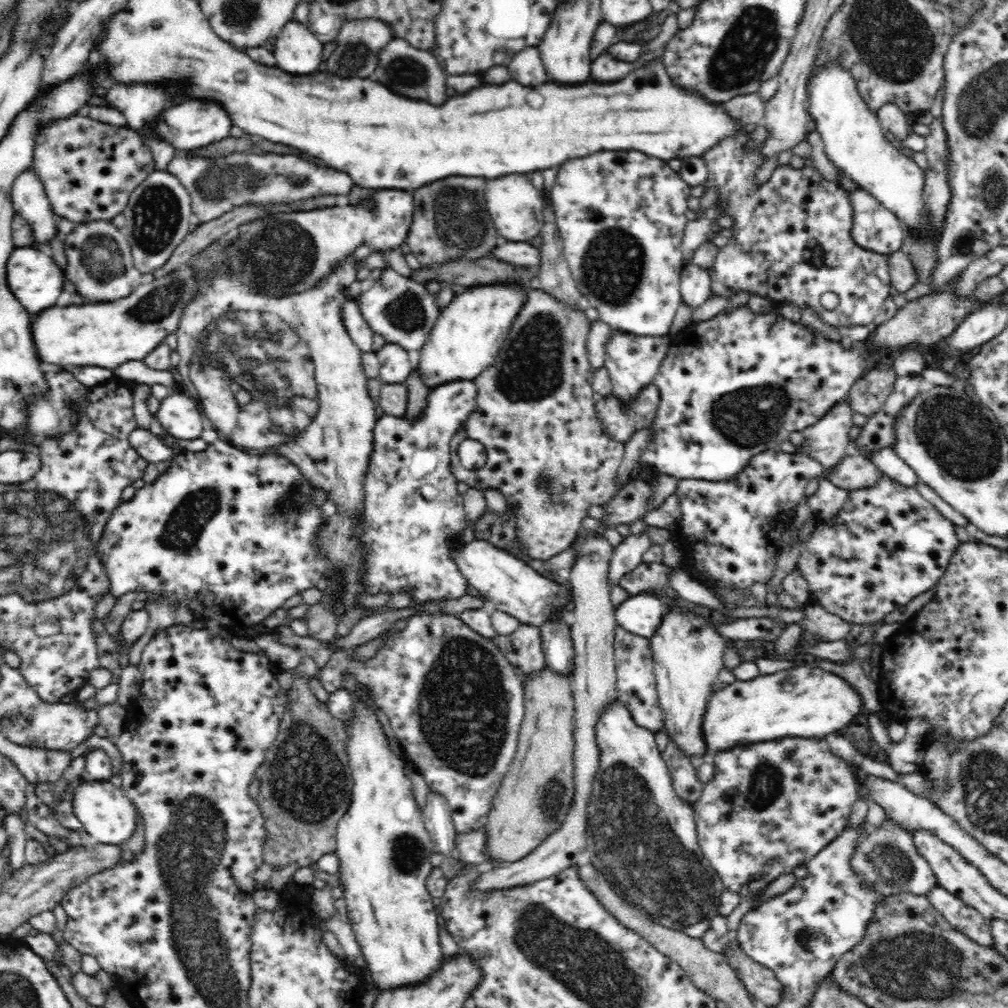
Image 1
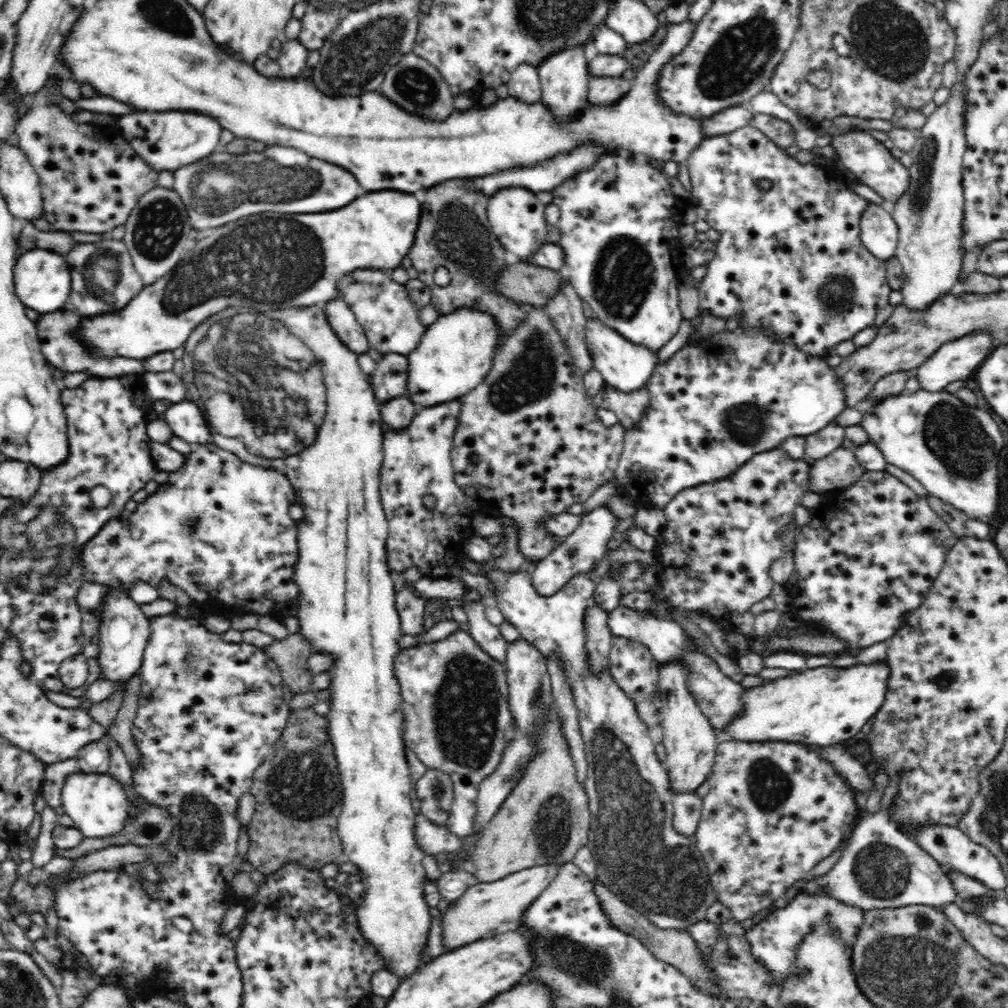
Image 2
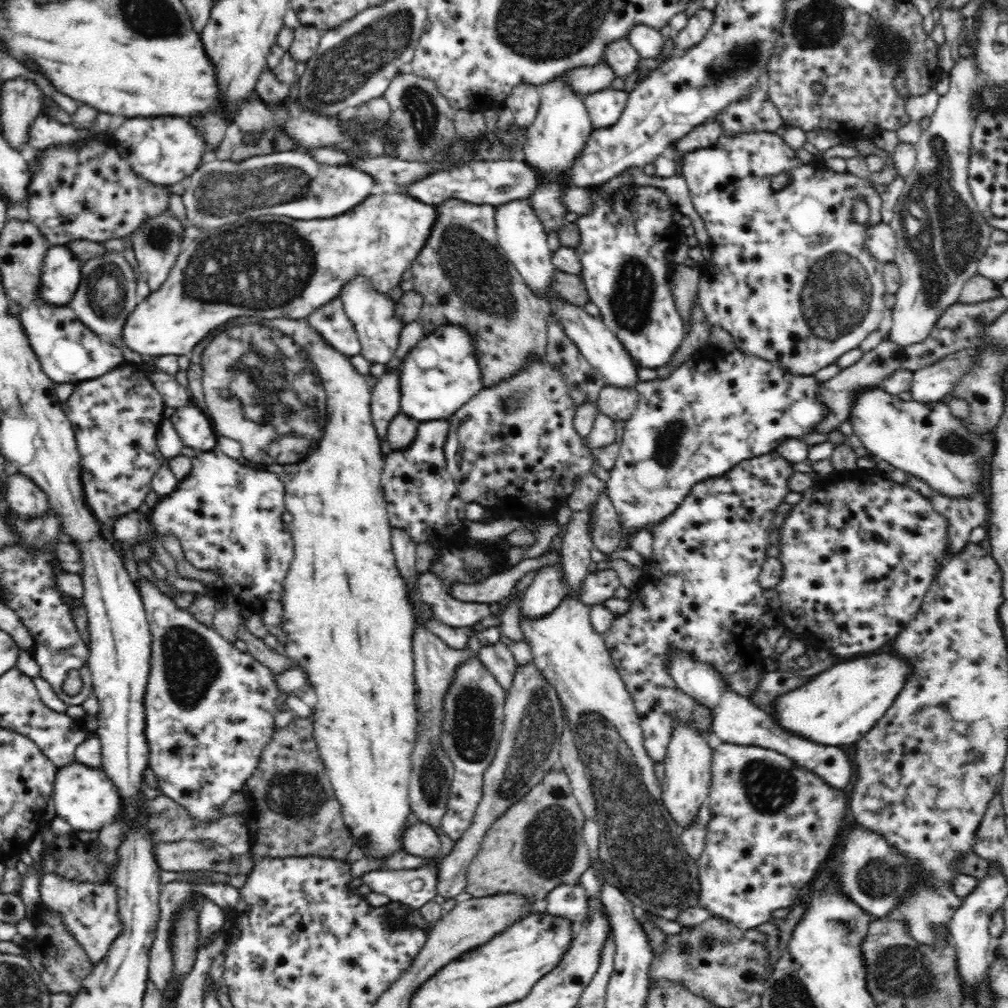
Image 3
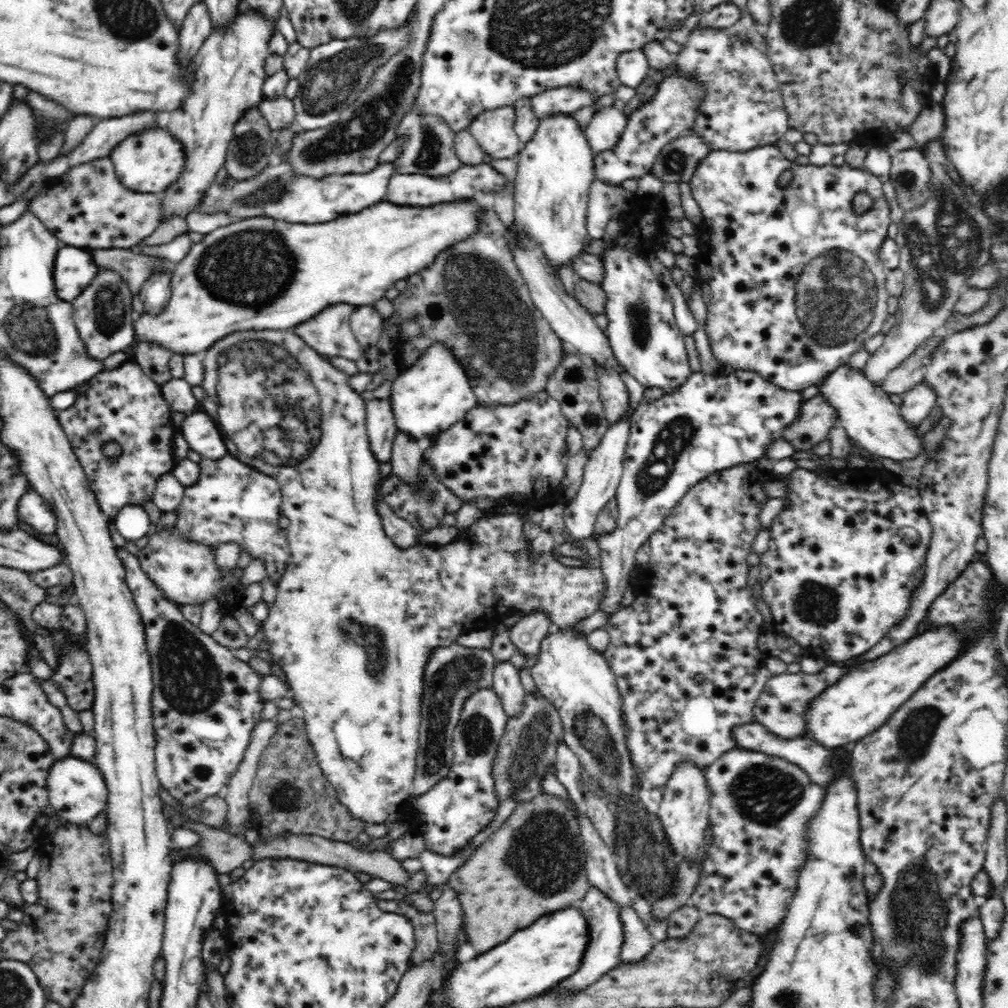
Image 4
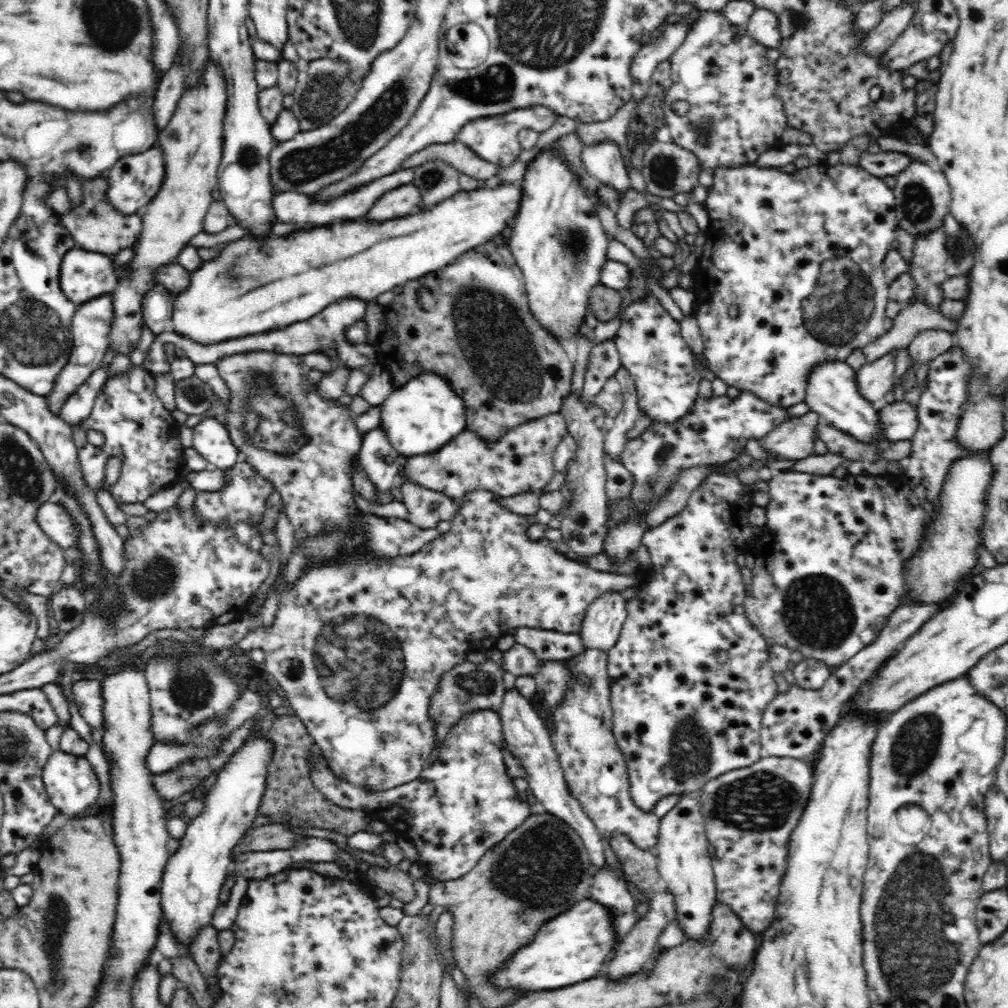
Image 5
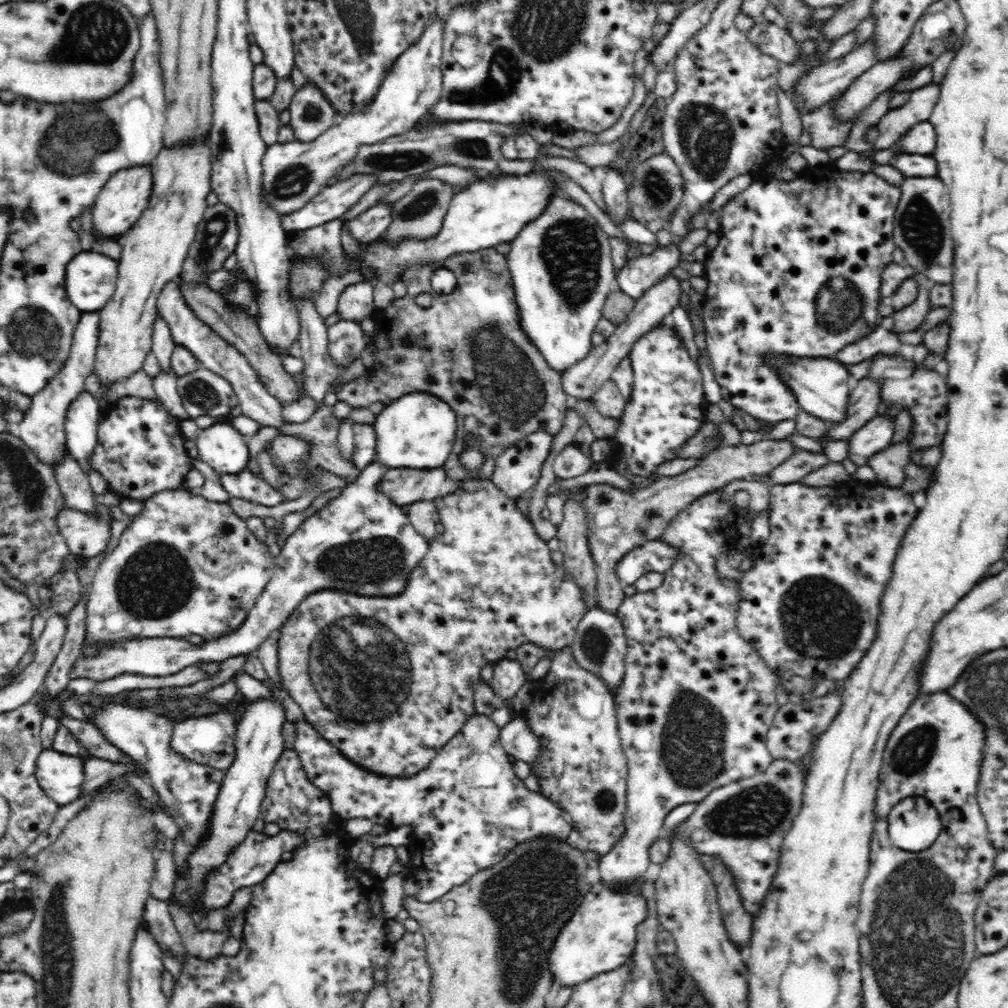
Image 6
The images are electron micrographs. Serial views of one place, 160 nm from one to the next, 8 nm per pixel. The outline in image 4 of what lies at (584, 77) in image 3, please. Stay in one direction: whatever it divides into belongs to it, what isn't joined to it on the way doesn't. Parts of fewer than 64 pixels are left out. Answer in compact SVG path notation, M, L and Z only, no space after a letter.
M559 87L543 91L528 102L530 109L538 119L546 119L553 115L572 115L584 107L592 106L592 93L582 87Z

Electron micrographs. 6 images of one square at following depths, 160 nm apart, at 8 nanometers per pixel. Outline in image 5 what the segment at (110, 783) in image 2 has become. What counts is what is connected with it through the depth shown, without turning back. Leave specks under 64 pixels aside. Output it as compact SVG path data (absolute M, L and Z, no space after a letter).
M60 750L54 751L43 766L42 778L50 802L62 814L74 816L84 812L96 804L96 799L100 794L98 777L85 756L68 754Z

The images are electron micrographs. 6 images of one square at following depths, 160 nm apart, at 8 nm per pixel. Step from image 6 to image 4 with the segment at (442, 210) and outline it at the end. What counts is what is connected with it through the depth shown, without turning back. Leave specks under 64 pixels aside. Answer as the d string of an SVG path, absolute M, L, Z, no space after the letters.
M416 102L409 114L406 114L406 117L402 120L401 126L397 131L397 138L403 140L403 152L399 154L399 158L392 164L397 167L401 174L418 174L436 178L446 177L462 166L462 162L456 155L454 131L452 131L444 121L438 119L438 117L426 115L426 112L424 112L424 114L419 112L418 109L416 109Z

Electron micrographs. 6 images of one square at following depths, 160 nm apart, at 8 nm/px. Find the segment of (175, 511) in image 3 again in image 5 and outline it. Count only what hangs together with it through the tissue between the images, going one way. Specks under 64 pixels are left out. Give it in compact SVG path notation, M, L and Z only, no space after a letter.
M237 462L232 468L225 471L227 483L224 488L216 492L198 491L195 503L196 516L204 523L218 523L224 527L233 527L236 522L241 520L247 526L251 526L252 522L256 522L258 529L263 536L264 544L273 546L277 542L277 536L273 530L265 529L260 523L262 515L266 510L266 500L274 489L273 483L266 480L262 475L248 464L248 462Z

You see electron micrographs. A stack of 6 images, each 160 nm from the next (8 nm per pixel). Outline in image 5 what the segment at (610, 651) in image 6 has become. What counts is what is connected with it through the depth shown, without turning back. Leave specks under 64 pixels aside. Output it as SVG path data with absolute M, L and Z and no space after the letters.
M608 592L588 606L581 624L584 649L610 651L620 639L627 618L627 601L621 592Z

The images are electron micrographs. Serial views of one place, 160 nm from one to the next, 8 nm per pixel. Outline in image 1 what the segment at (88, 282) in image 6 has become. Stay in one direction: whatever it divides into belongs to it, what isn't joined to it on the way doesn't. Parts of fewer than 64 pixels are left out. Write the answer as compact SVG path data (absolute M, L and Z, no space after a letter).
M36 247L15 248L8 258L6 264L6 279L8 279L8 287L20 304L29 313L42 312L44 308L50 308L56 304L58 296L62 294L64 288L64 274L58 268L58 264L50 258L50 254L46 249Z

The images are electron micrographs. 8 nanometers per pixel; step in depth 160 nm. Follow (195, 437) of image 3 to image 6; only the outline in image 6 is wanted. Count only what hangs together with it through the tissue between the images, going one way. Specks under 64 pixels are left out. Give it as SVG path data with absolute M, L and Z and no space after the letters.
M214 423L197 432L199 459L220 474L236 474L248 466L248 446L231 423Z

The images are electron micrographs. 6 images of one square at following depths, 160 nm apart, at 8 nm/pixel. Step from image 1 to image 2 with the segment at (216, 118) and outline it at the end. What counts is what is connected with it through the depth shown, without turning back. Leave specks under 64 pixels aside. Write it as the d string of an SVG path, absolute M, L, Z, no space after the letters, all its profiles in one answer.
M192 111L140 112L116 118L115 126L132 145L144 163L156 173L176 173L182 166L193 164L210 156L216 150L223 131L218 121L210 116Z

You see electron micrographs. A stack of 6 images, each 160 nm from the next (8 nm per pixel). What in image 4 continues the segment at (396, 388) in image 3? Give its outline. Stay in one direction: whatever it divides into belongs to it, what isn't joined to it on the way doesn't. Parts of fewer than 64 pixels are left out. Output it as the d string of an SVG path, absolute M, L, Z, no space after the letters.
M373 398L365 405L367 435L372 452L380 464L391 462L392 442L397 428L389 398Z

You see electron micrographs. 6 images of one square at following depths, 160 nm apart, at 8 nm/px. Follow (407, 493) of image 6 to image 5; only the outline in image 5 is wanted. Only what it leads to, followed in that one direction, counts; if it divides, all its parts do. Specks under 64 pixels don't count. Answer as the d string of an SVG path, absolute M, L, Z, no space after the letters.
M558 412L538 416L524 424L518 424L516 428L508 428L508 432L500 436L500 440L492 442L465 428L440 450L405 458L400 470L401 476L454 499L476 489L488 490L501 497L535 492L534 490L544 488L557 472L553 456L566 434L567 421Z

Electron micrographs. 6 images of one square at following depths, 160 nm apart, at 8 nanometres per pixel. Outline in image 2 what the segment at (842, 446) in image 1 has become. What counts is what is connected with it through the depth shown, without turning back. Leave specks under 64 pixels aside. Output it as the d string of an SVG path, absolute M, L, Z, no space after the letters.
M832 420L828 426L824 426L822 430L804 437L806 437L805 456L813 462L842 447L844 439L846 439L844 426L835 420Z

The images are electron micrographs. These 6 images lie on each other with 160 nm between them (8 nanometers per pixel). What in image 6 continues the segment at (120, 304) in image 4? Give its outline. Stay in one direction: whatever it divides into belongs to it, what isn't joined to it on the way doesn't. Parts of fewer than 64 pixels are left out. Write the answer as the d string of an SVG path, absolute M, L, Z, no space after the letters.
M99 311L84 312L74 328L71 350L64 367L56 377L31 396L29 409L24 412L23 420L19 422L19 437L35 452L35 455L50 467L62 462L66 454L65 414L70 403L84 391L84 380L93 373L96 347L99 346Z

